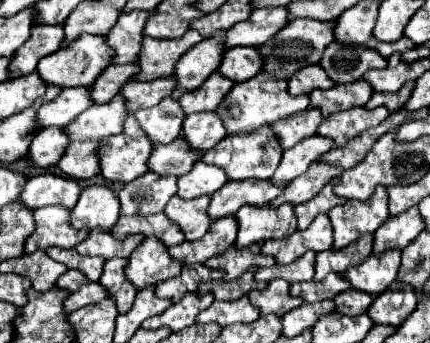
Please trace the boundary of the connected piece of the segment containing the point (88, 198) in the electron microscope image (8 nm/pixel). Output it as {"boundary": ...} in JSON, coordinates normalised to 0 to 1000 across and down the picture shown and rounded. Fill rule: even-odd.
{"boundary":[[[214,539],[186,563],[181,592],[163,615],[163,656],[172,668],[237,668],[260,673],[274,644],[279,592],[260,551]]]}

